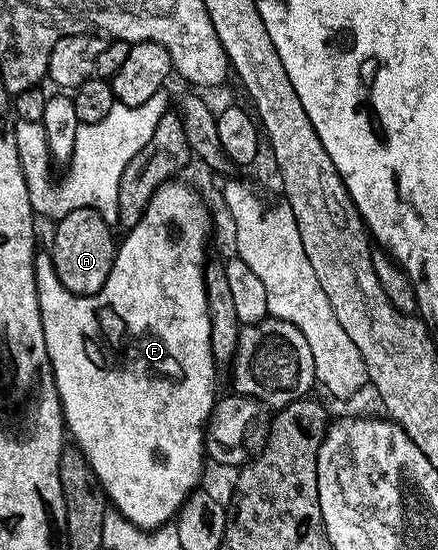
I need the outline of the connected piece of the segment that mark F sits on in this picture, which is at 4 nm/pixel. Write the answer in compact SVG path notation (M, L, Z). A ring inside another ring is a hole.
M181 180L164 182L154 192L150 204L146 204L146 212L127 231L128 234L116 247L116 259L110 268L110 276L106 276L106 284L96 294L72 294L60 283L56 269L52 266L52 256L48 252L36 255L36 287L38 288L38 308L42 316L42 332L46 338L46 356L48 366L52 369L52 379L60 397L60 407L64 413L64 425L67 433L74 441L75 449L88 462L92 477L96 479L105 499L114 505L115 513L134 523L139 530L156 530L160 526L169 525L180 513L180 508L193 490L201 485L200 473L206 463L206 447L204 435L208 417L216 404L216 370L218 364L212 359L210 344L210 316L206 304L206 284L204 283L204 249L208 246L208 229L212 226L212 218L204 207L204 202Z

